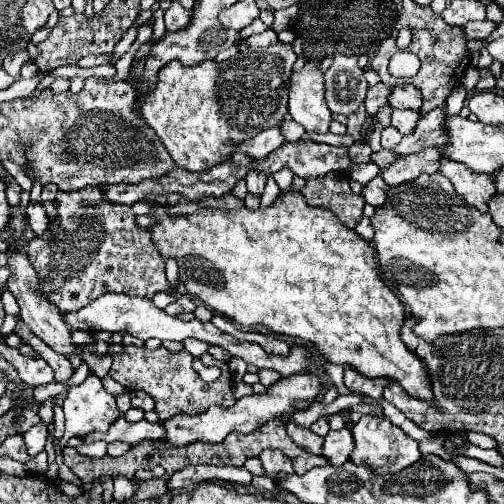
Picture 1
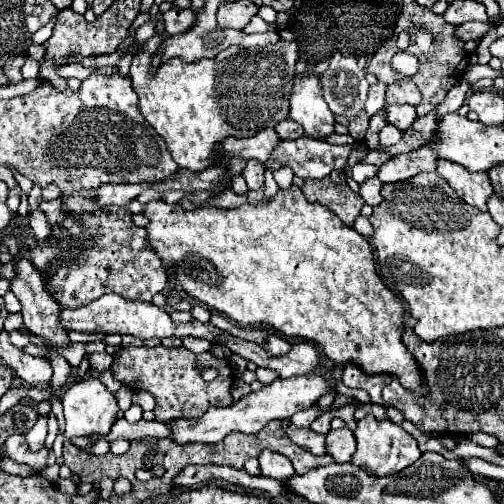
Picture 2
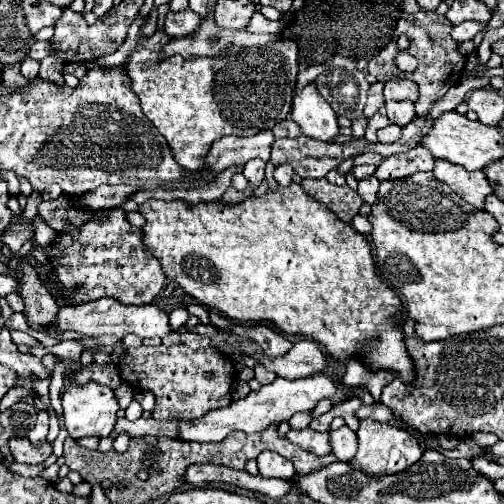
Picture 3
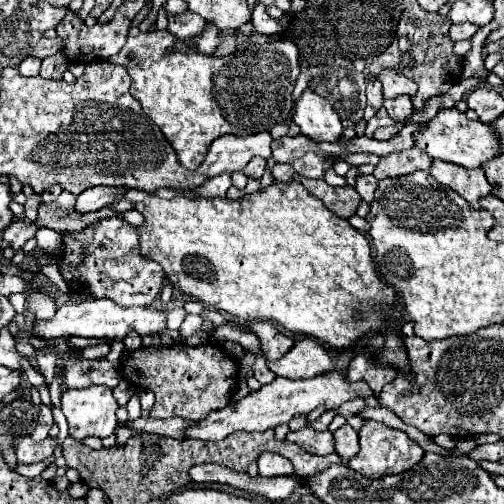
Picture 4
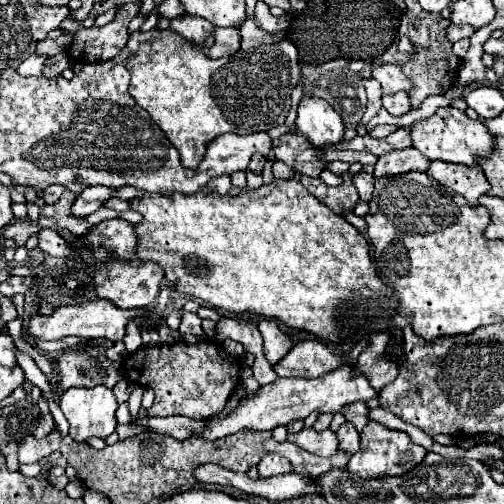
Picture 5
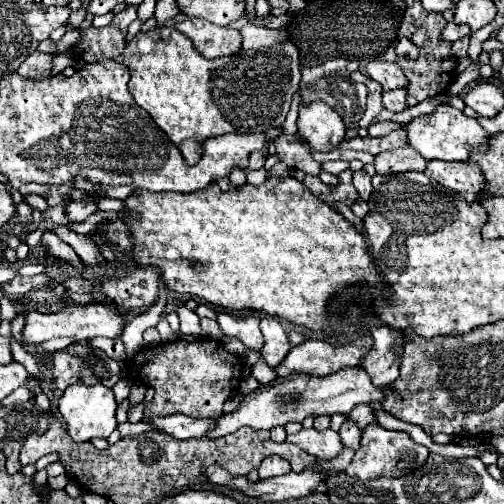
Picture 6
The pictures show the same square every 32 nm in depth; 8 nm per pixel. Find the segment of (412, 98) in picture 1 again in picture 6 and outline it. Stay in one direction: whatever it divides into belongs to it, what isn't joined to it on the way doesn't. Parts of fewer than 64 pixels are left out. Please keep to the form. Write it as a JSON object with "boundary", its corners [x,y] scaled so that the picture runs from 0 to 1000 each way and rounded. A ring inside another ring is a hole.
{"boundary":[[[758,119],[734,123],[726,131],[726,151],[754,163],[762,183],[786,179],[786,175],[810,175],[810,155],[802,151],[798,135],[778,123],[758,123]]]}

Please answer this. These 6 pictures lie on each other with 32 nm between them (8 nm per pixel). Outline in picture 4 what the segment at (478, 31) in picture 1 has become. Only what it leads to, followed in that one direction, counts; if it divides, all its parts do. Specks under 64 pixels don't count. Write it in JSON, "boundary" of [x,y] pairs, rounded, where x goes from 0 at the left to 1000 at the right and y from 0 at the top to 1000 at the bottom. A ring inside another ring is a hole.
{"boundary":[[[921,44],[921,48],[909,48],[909,52],[897,52],[897,56],[893,56],[893,75],[897,75],[901,83],[909,83],[909,79],[933,79],[933,75],[948,63],[948,56],[952,56],[952,52],[933,48],[933,44]]]}

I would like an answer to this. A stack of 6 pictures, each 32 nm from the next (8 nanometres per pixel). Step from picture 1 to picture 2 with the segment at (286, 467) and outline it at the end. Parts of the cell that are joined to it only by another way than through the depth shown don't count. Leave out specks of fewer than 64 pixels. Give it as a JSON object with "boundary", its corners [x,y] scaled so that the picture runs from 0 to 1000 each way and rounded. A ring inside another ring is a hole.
{"boundary":[[[524,893],[512,905],[512,913],[516,913],[516,929],[520,929],[524,944],[536,944],[536,948],[548,948],[548,952],[571,952],[571,944],[583,940],[579,917],[567,905],[560,905],[556,897]]]}

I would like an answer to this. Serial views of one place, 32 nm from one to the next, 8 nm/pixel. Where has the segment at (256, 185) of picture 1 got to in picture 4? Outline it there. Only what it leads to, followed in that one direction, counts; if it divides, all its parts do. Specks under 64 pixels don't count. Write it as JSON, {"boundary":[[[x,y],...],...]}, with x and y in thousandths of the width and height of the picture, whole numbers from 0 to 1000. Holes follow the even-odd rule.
{"boundary":[[[504,310],[504,313],[488,325],[484,345],[488,345],[492,353],[500,353],[500,357],[516,357],[520,345],[524,345],[524,333],[528,333],[528,317],[516,317],[516,310]]]}

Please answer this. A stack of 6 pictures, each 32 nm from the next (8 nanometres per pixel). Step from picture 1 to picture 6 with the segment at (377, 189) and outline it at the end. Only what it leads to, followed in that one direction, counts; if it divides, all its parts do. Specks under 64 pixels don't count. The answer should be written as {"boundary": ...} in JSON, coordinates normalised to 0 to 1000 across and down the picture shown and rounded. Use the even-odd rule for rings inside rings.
{"boundary":[[[710,337],[702,341],[702,369],[714,385],[718,397],[730,397],[734,385],[738,385],[738,361],[734,361],[734,349],[722,341],[722,337]]]}

